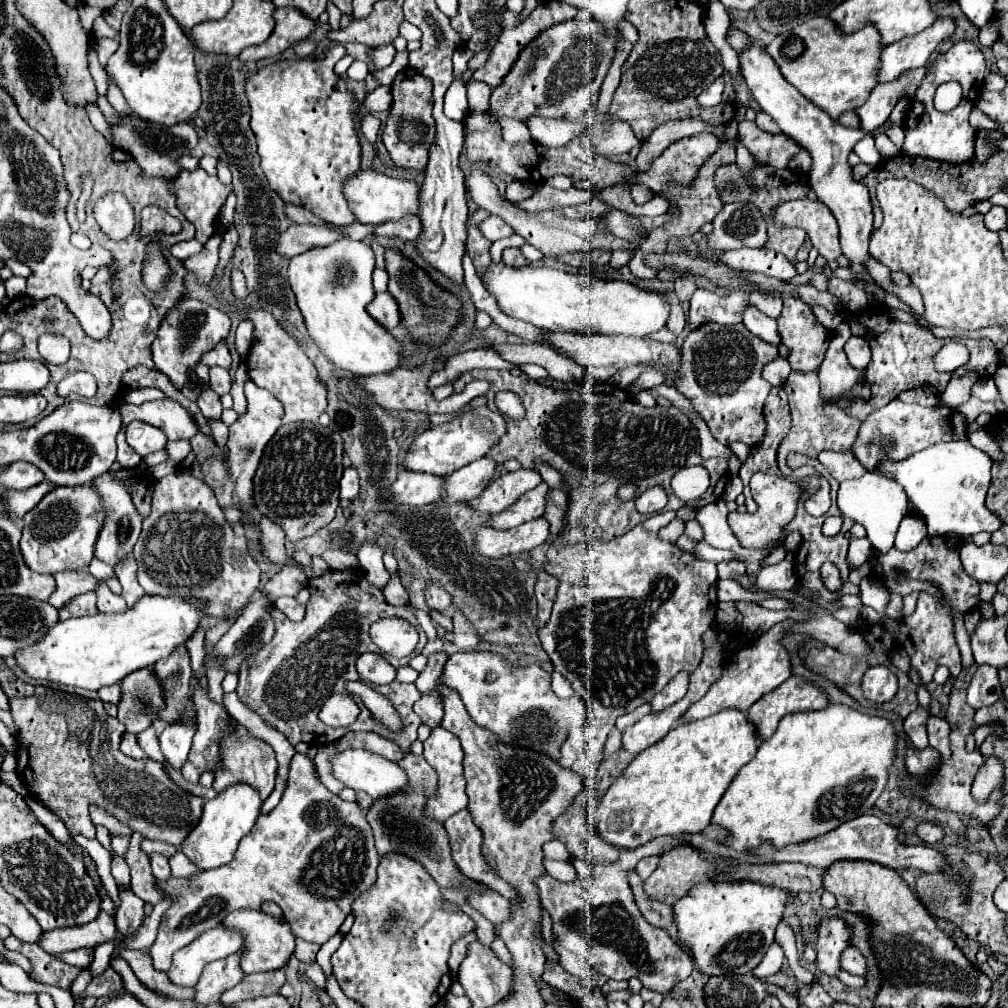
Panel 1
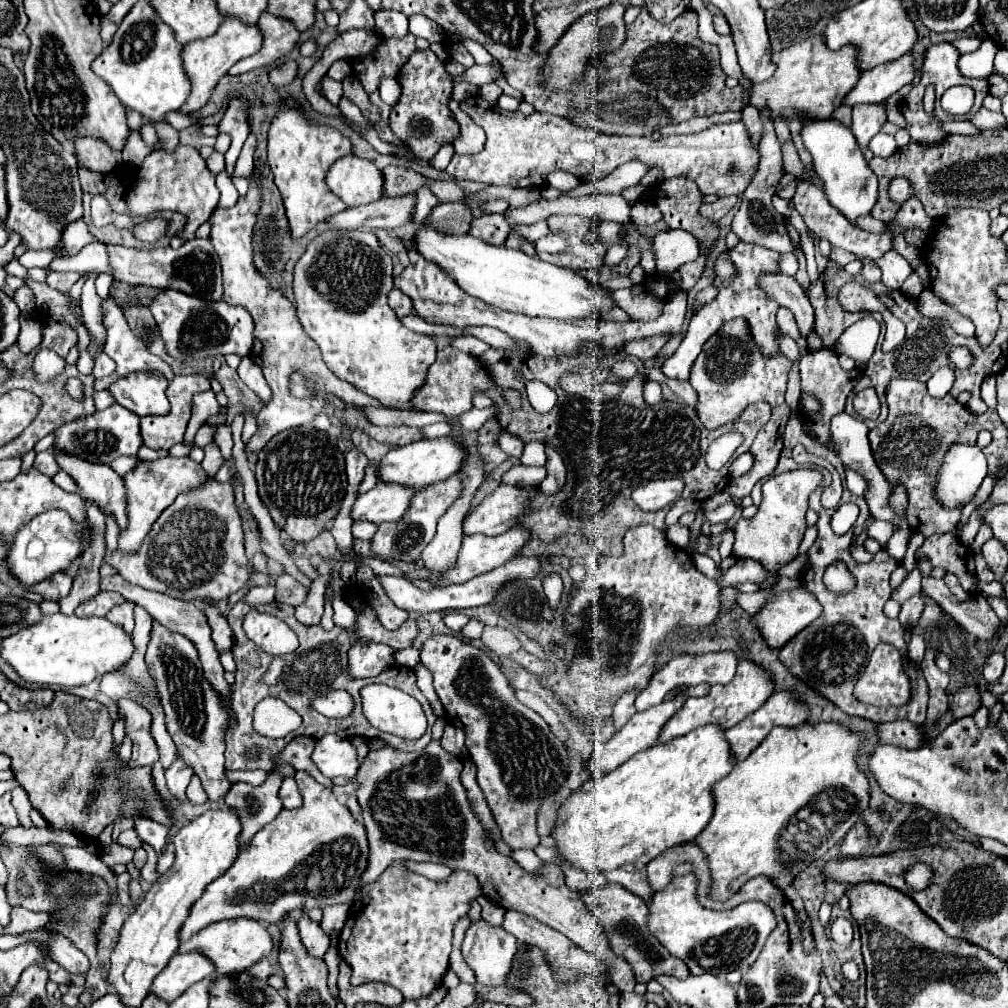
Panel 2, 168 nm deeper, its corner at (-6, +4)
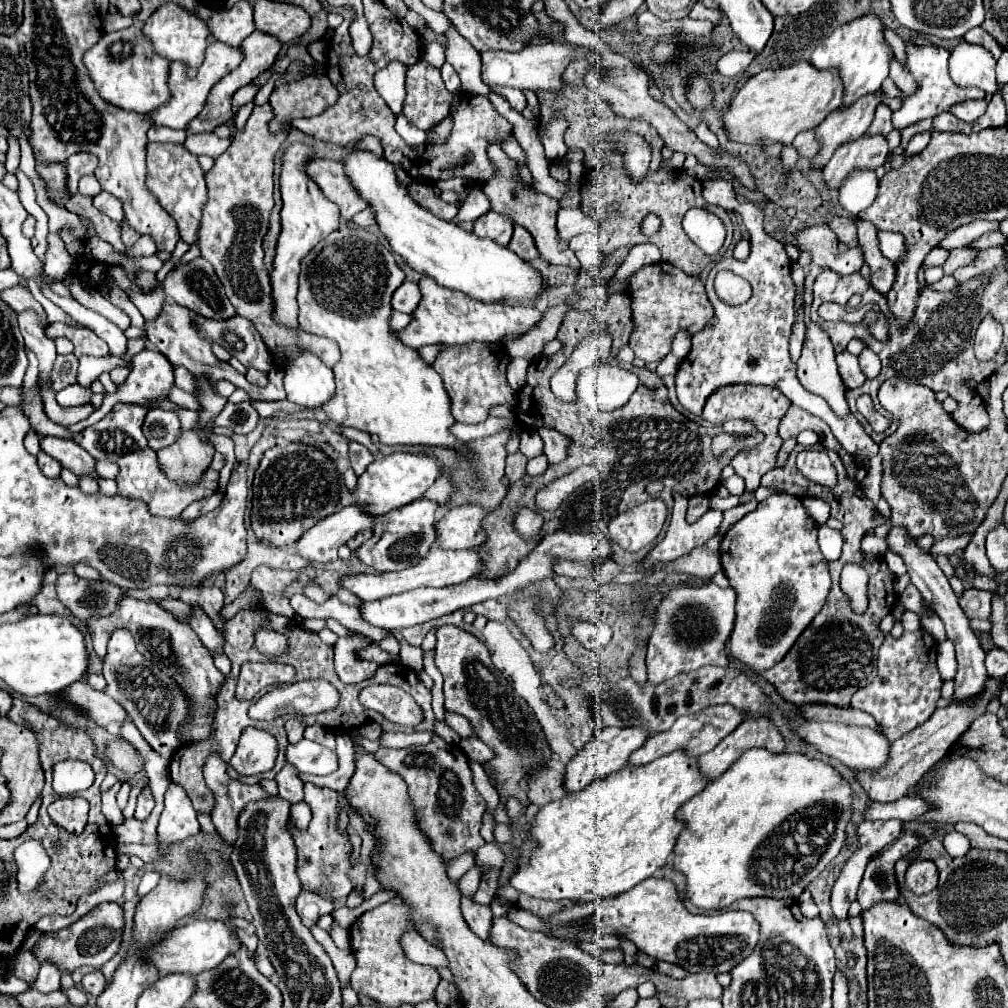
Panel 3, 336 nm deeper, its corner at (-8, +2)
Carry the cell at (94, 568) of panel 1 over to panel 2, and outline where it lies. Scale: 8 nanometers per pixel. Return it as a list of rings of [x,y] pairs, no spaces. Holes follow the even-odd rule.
[[[105,516],[105,524],[107,524],[107,530],[105,530],[105,540],[107,540],[107,548],[117,548],[117,538],[119,538],[119,526],[117,526],[117,520],[113,516]]]

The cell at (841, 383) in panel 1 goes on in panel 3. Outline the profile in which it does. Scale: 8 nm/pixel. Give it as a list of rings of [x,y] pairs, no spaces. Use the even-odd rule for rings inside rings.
[[[841,352],[837,354],[837,366],[839,366],[839,374],[847,388],[857,388],[865,382],[865,376],[861,374],[859,364],[857,364],[857,356],[849,352]]]

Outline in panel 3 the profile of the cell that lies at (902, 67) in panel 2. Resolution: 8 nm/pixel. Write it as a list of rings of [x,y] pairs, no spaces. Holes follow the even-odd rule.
[[[865,94],[857,102],[853,102],[847,108],[833,110],[819,126],[817,126],[817,138],[821,142],[821,152],[811,160],[815,168],[823,168],[825,160],[831,158],[831,152],[839,144],[845,144],[851,138],[859,138],[867,132],[875,118],[875,108],[881,104],[883,94]]]

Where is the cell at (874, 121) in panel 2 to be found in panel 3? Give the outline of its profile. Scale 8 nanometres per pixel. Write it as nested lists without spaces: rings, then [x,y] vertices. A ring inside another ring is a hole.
[[[863,134],[857,140],[849,140],[841,144],[823,168],[827,186],[831,190],[837,190],[843,176],[847,176],[853,168],[875,170],[885,162],[887,152],[889,152],[889,144],[887,144],[887,138],[881,134],[875,134],[875,136]]]

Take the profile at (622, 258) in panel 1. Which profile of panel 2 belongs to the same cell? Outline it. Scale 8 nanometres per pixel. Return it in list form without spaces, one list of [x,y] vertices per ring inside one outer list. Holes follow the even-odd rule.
[[[613,244],[613,246],[607,248],[603,262],[605,262],[609,268],[613,268],[613,266],[617,266],[617,264],[625,258],[625,254],[627,254],[627,248],[625,248],[625,246],[621,246],[621,244]]]

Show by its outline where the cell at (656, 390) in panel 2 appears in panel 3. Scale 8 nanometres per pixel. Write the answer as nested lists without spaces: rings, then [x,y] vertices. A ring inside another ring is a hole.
[[[669,353],[658,365],[656,369],[657,376],[663,378],[666,375],[675,375],[681,362],[682,359]]]

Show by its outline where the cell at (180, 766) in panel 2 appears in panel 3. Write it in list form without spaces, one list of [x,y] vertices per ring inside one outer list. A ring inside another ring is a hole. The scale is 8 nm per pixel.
[[[171,782],[165,792],[165,810],[159,818],[157,832],[159,832],[159,840],[167,844],[199,832],[197,814],[191,806],[191,800],[185,788],[175,782]]]

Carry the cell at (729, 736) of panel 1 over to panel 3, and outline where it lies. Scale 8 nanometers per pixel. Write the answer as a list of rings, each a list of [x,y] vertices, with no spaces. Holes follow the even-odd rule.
[[[677,750],[643,766],[627,764],[623,770],[617,770],[603,782],[589,784],[589,788],[571,792],[563,800],[545,804],[535,816],[531,828],[531,834],[537,838],[539,846],[531,852],[529,866],[519,868],[511,876],[511,886],[535,898],[567,898],[579,902],[591,902],[627,892],[669,860],[679,834],[685,830],[685,822],[675,818],[677,810],[709,782],[711,780],[707,780],[699,768],[699,758],[689,756],[685,750]]]

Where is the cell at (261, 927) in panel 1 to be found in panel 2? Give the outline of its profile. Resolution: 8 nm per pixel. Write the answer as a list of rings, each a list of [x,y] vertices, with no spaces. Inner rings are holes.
[[[231,918],[205,926],[197,934],[193,934],[189,942],[181,942],[177,952],[191,952],[191,950],[205,954],[215,966],[215,974],[231,974],[231,972],[243,972],[257,960],[269,956],[273,950],[273,940],[261,922],[251,918]]]

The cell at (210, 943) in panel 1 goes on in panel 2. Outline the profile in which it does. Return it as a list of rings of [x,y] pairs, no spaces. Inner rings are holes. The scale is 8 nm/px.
[[[185,952],[175,954],[165,970],[157,974],[151,986],[151,994],[163,1002],[173,1002],[187,988],[197,984],[203,978],[209,978],[213,972],[213,964],[201,952]]]

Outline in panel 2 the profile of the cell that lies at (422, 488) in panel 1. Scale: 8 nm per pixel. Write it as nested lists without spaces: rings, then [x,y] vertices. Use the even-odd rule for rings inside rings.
[[[377,482],[373,490],[361,494],[355,500],[351,508],[351,518],[373,524],[393,522],[405,514],[413,494],[415,490],[409,490],[405,486]]]

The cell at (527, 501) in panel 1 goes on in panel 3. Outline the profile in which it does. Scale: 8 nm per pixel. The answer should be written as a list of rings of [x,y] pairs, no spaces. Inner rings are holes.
[[[463,504],[453,506],[437,524],[441,548],[449,550],[463,550],[463,548],[477,548],[485,542],[487,534],[483,532],[483,518],[489,514],[487,508],[479,504]]]

